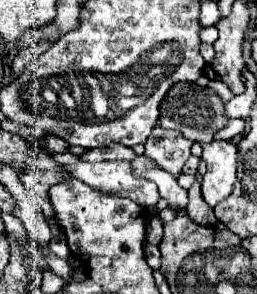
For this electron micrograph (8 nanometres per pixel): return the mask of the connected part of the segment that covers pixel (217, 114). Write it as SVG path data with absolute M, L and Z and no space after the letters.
M175 84L167 98L163 100L161 106L161 118L159 118L159 126L161 128L171 128L171 130L179 130L185 138L193 140L193 142L211 142L215 132L221 130L227 124L227 118L223 116L225 104L221 102L219 96L215 96L215 92L207 86L195 86L195 84Z

